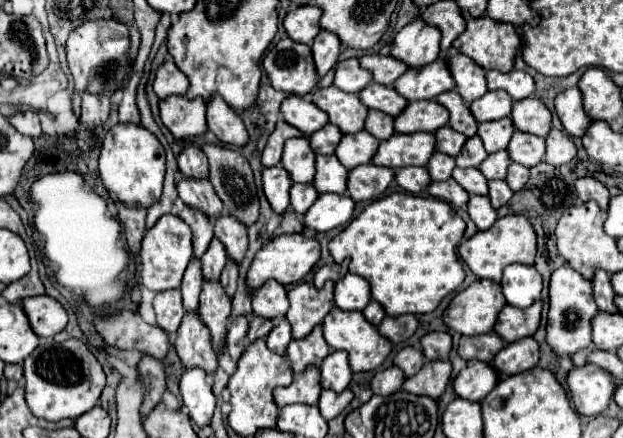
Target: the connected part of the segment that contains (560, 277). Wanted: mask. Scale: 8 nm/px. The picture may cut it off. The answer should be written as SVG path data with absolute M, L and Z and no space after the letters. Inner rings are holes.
M561 266L551 276L549 296L551 306L547 316L547 344L561 356L571 356L579 350L585 350L591 344L591 322L599 312L593 300L593 284L577 274L577 270L573 270L571 266Z

